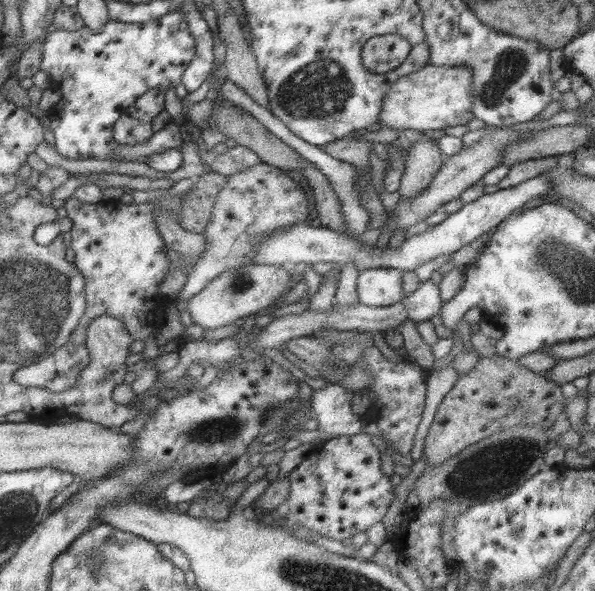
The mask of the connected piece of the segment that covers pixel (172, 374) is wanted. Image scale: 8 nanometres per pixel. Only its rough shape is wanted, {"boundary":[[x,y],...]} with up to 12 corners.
{"boundary":[[234,336],[184,342],[164,374],[175,385],[191,363],[218,365],[241,353]]}

